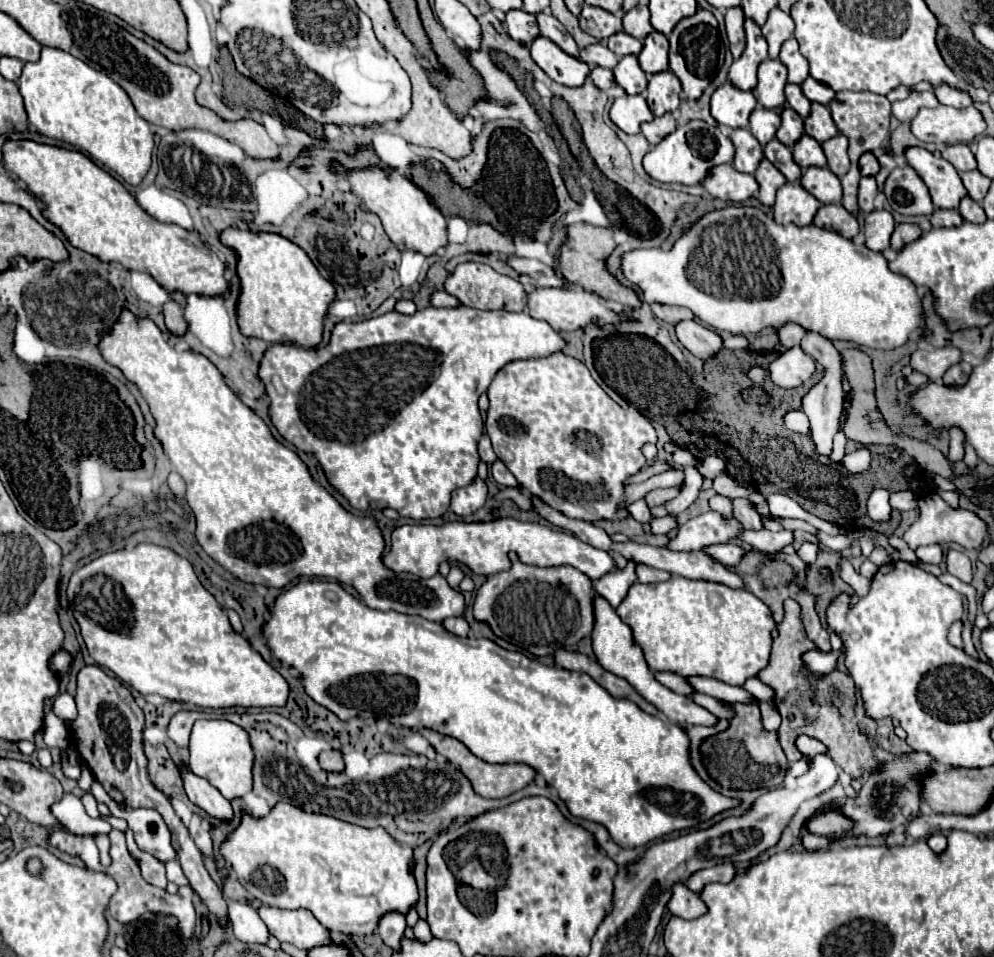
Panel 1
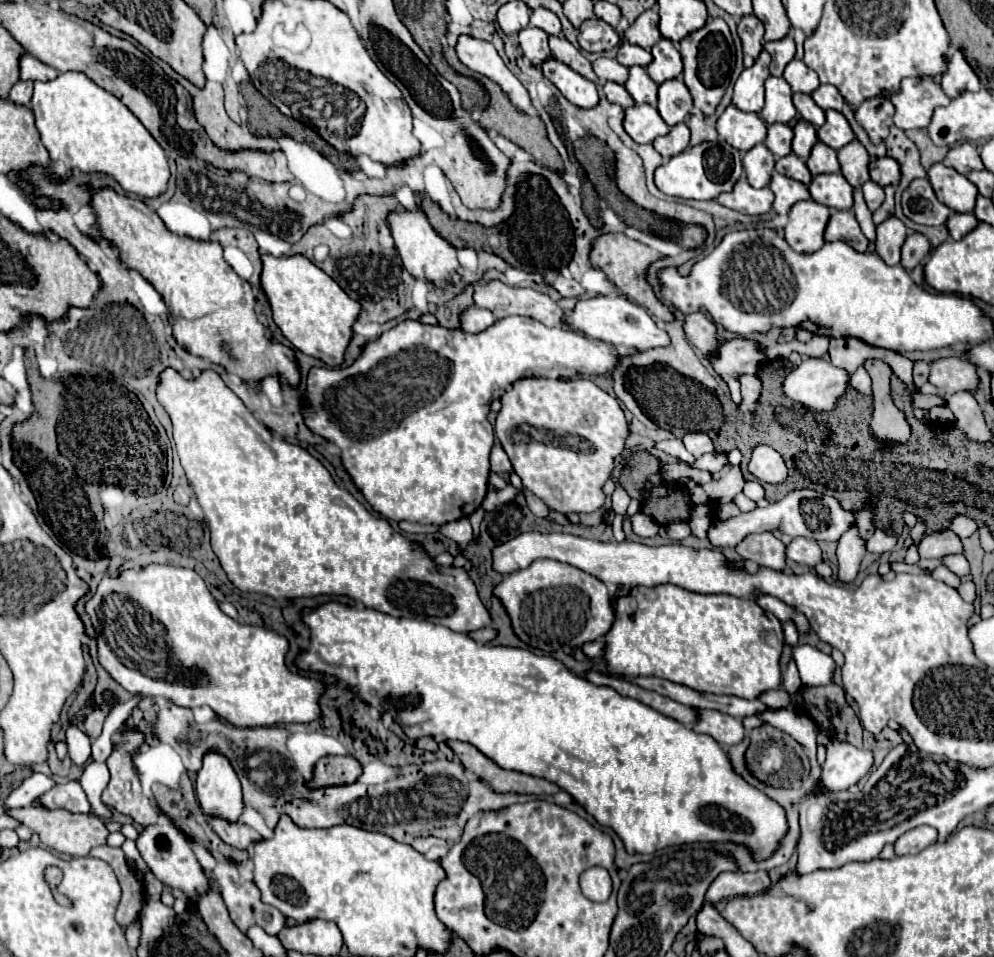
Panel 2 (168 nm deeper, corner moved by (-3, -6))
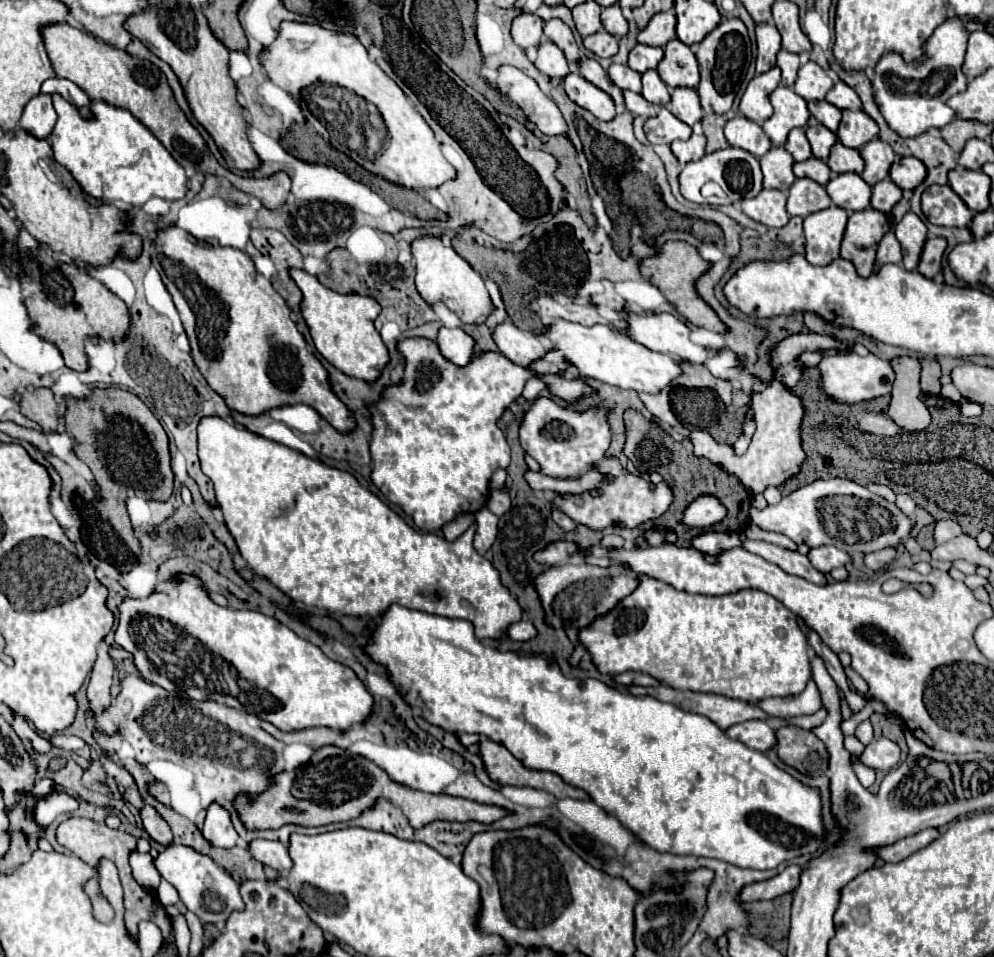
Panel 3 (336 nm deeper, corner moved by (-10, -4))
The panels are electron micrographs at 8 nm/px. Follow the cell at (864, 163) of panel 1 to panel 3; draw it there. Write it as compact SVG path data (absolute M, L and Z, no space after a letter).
M897 158L889 170L889 178L901 190L913 190L915 186L921 184L925 174L927 172L923 168L923 162L919 162L917 158Z

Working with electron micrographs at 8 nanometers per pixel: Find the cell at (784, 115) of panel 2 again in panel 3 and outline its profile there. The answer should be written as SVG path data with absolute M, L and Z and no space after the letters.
M777 86L771 94L771 104L775 108L773 116L767 118L761 126L775 146L783 146L787 142L787 134L791 128L803 128L807 124L807 102L789 86Z

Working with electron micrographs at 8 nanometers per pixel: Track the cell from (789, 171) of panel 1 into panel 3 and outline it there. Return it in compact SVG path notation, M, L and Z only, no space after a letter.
M813 156L803 160L803 162L795 162L793 172L797 178L811 178L821 186L825 186L827 180L831 178L831 170L827 168L827 164L819 158L813 158Z

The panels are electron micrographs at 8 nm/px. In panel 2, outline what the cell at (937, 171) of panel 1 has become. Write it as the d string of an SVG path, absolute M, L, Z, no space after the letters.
M934 164L928 170L928 178L932 182L932 188L934 188L938 200L944 202L946 206L950 206L954 212L972 212L974 210L978 190L964 174L956 174L956 170L952 170L944 164Z

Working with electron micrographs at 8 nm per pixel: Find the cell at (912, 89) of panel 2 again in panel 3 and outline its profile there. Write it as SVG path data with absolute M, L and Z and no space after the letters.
M957 16L935 30L927 42L927 56L923 60L915 64L903 64L903 60L895 54L887 54L883 60L879 60L871 84L885 120L897 134L905 138L917 136L925 132L925 128L943 128L955 118L955 112L945 102L953 94L959 94L967 88L967 78L961 72L965 48L967 32L963 20Z

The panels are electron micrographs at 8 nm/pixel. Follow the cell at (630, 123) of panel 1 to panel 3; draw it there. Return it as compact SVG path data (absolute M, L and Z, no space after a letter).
M665 106L657 116L647 118L645 136L651 144L671 144L673 140L687 140L691 136L691 128L677 120Z

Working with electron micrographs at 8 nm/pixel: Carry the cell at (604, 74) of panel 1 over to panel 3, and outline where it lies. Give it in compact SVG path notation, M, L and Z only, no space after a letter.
M623 90L623 100L625 100L625 106L629 112L635 112L643 118L647 116L655 116L657 112L657 106L655 104L649 104L641 94L637 92L631 92L631 90Z

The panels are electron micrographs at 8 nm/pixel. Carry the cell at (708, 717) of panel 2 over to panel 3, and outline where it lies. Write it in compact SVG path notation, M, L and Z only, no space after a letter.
M747 720L735 724L727 728L725 734L733 740L743 742L751 750L759 750L759 752L765 752L775 746L775 730L765 720Z

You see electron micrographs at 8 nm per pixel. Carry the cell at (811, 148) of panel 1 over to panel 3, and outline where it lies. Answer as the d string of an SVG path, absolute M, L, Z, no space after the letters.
M839 142L831 148L831 154L825 162L837 174L843 174L843 172L857 172L859 174L863 170L863 160L861 160L859 152L853 148L847 148Z

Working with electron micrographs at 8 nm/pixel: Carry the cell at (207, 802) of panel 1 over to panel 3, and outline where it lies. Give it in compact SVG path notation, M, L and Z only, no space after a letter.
M251 840L249 842L249 852L255 860L275 868L277 872L287 872L287 868L291 868L291 858L287 852L287 846L275 840Z

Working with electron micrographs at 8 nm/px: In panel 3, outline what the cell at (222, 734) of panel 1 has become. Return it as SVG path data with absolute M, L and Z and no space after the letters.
M215 802L207 808L203 836L213 846L219 846L219 848L231 848L231 846L239 844L239 834L235 832L235 828L231 824L229 812L223 806L215 804Z

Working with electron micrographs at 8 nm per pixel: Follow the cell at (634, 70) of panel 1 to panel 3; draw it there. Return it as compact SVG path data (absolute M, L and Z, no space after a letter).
M657 70L643 72L643 92L641 94L647 102L661 104L661 106L667 106L669 100L671 100L667 84L663 84L663 80L659 80Z

